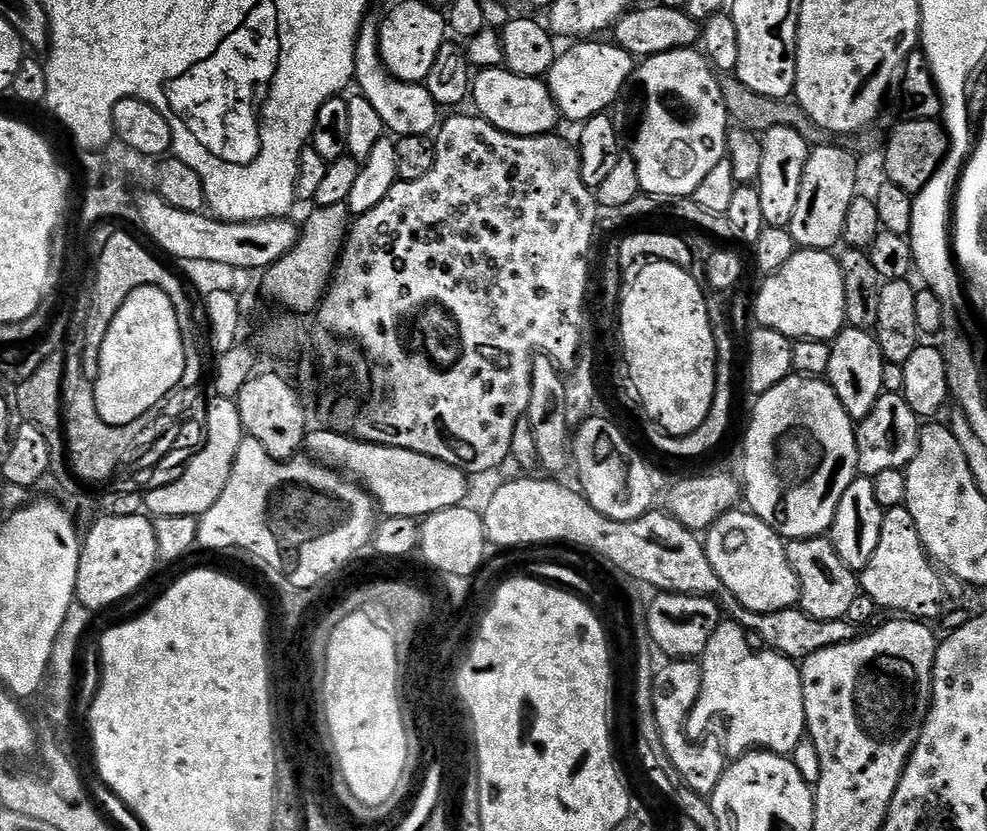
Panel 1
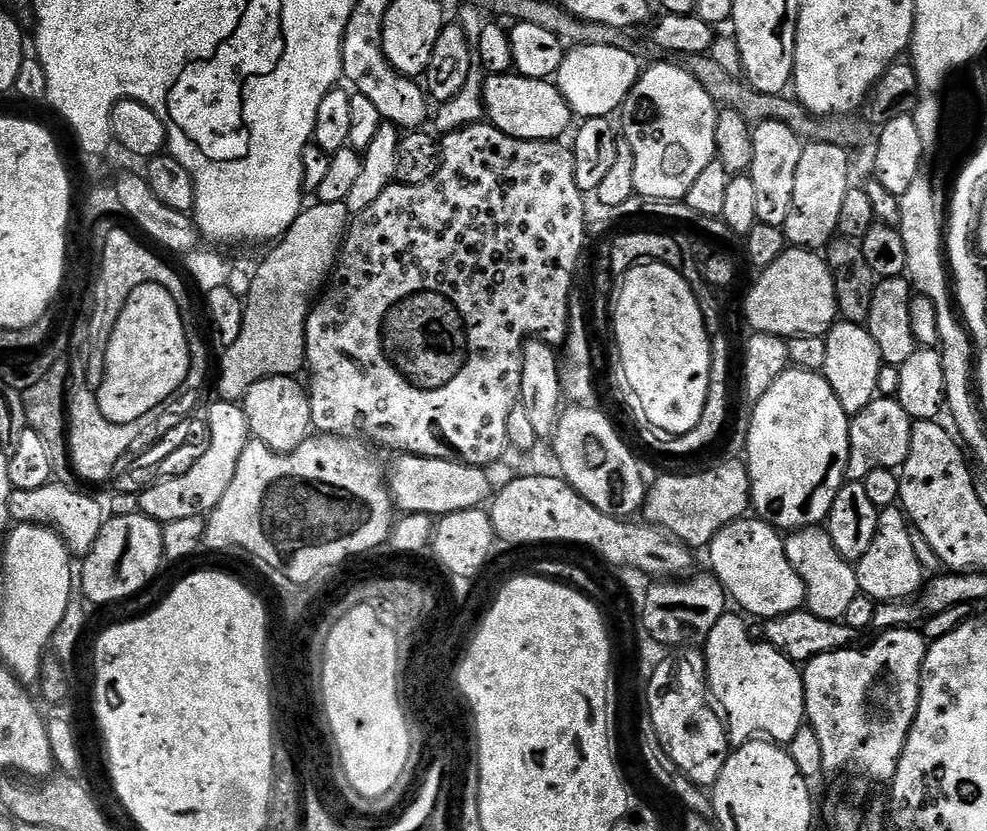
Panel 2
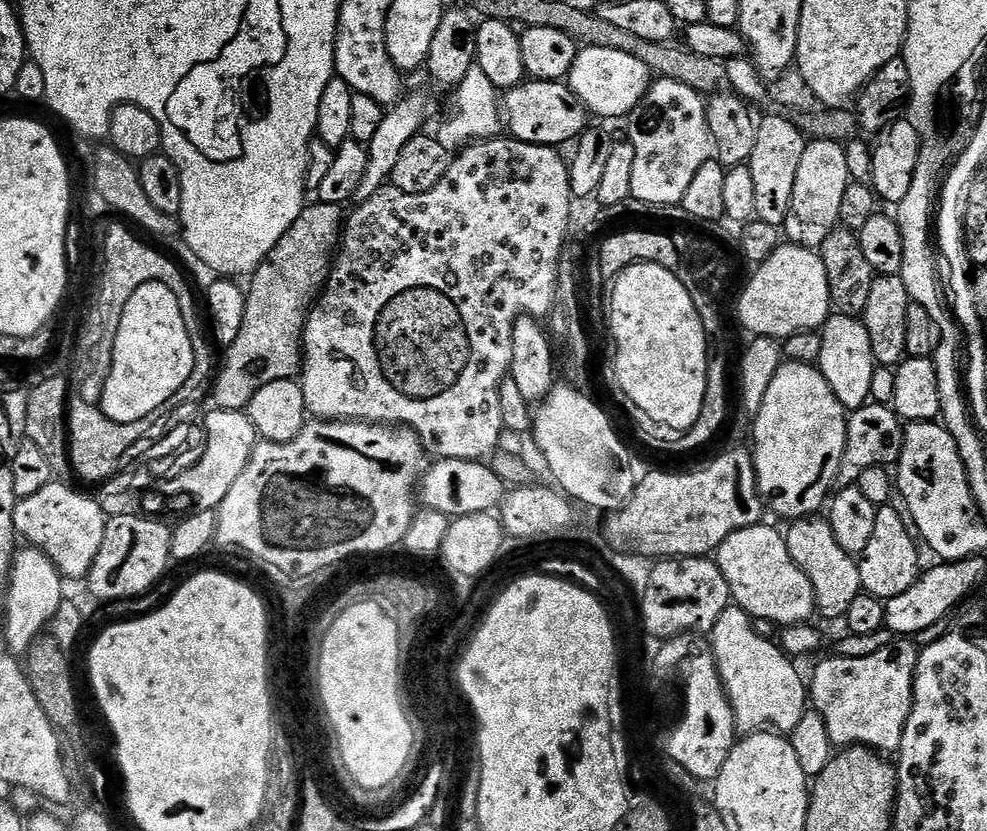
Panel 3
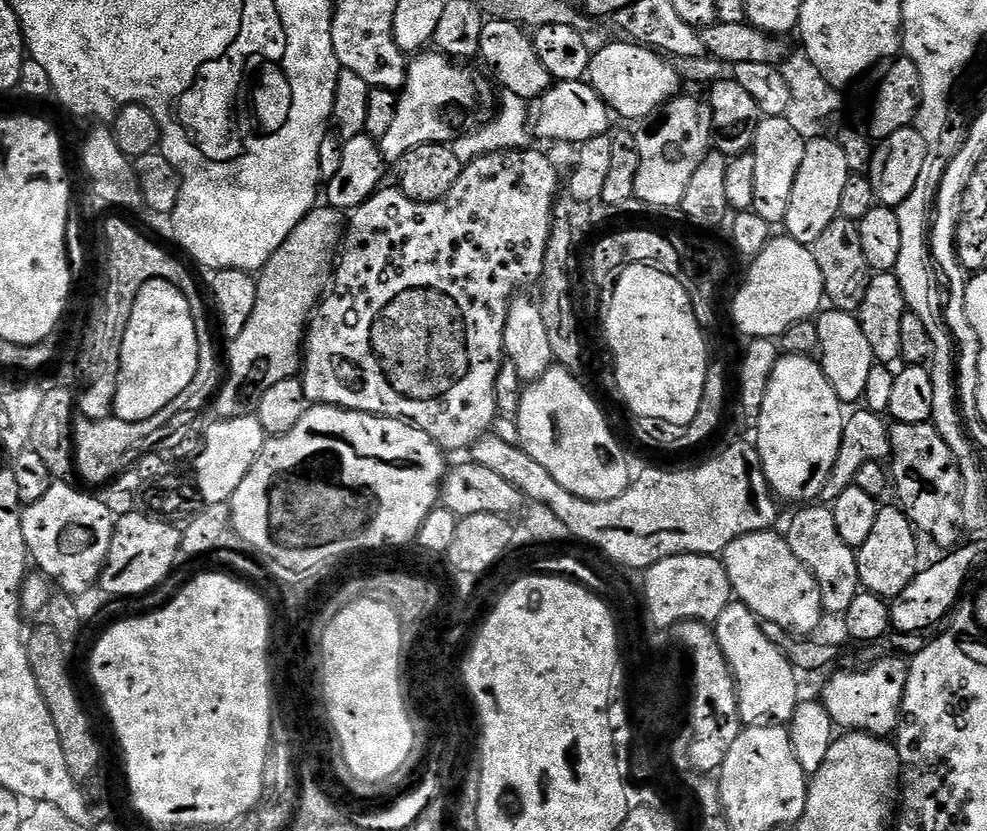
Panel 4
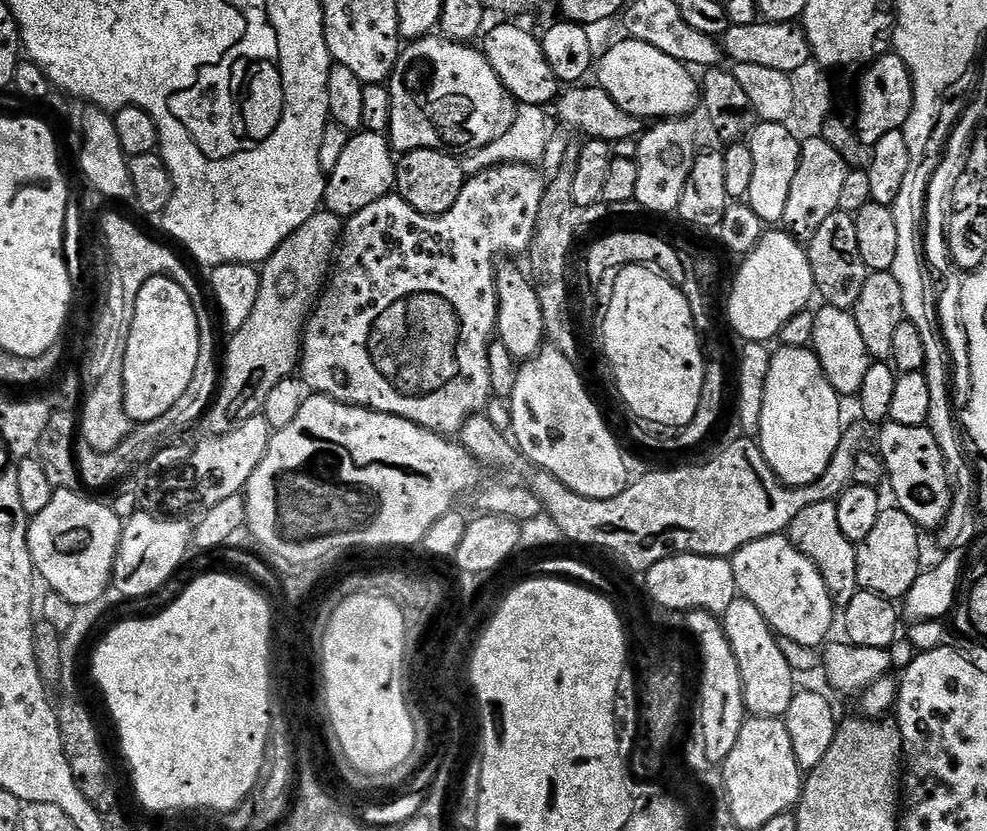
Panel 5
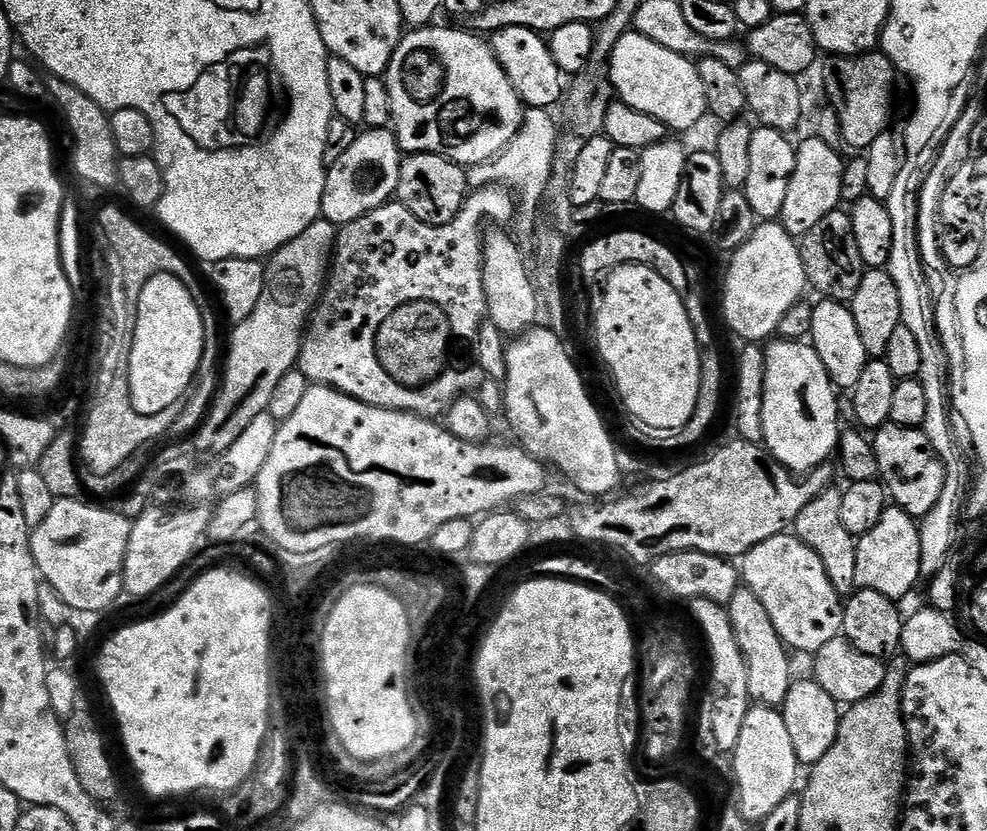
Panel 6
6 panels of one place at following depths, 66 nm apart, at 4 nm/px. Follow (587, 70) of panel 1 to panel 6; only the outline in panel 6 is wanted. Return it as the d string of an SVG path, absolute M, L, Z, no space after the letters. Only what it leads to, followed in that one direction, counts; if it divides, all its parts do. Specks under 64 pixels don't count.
M629 30L618 46L614 46L612 86L623 103L642 114L650 114L650 118L658 118L658 122L671 131L673 128L676 132L688 132L703 116L709 115L706 90L696 64L687 56L666 50L666 46L658 46L658 42L650 42L650 38L634 30Z

